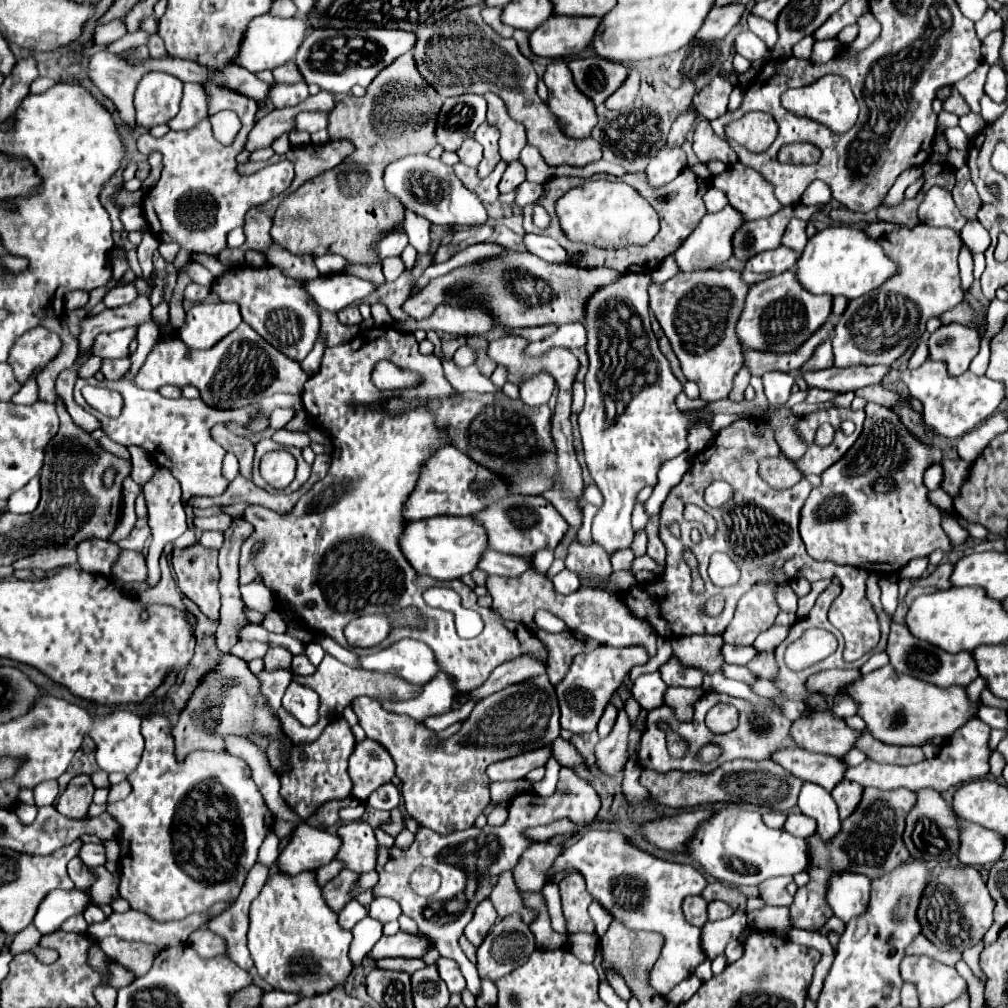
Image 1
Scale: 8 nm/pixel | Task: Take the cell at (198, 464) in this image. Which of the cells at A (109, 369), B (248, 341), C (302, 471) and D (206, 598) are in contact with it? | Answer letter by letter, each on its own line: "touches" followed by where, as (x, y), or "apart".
A: touches (116, 380)
B: touches (250, 404)
C: apart
D: apart

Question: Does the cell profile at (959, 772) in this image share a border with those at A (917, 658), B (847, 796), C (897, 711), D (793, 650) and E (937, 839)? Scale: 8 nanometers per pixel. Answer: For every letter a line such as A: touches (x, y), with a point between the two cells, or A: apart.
A: apart
B: touches (855, 782)
C: touches (961, 727)
D: apart
E: touches (929, 787)

